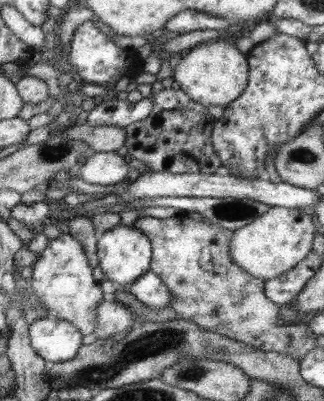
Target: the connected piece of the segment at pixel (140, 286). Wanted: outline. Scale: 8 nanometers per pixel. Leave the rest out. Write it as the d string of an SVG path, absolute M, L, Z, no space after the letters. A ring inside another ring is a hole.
M146 272L141 278L131 284L127 290L135 296L139 302L149 308L159 310L170 304L174 294L170 291L169 285L154 272Z

